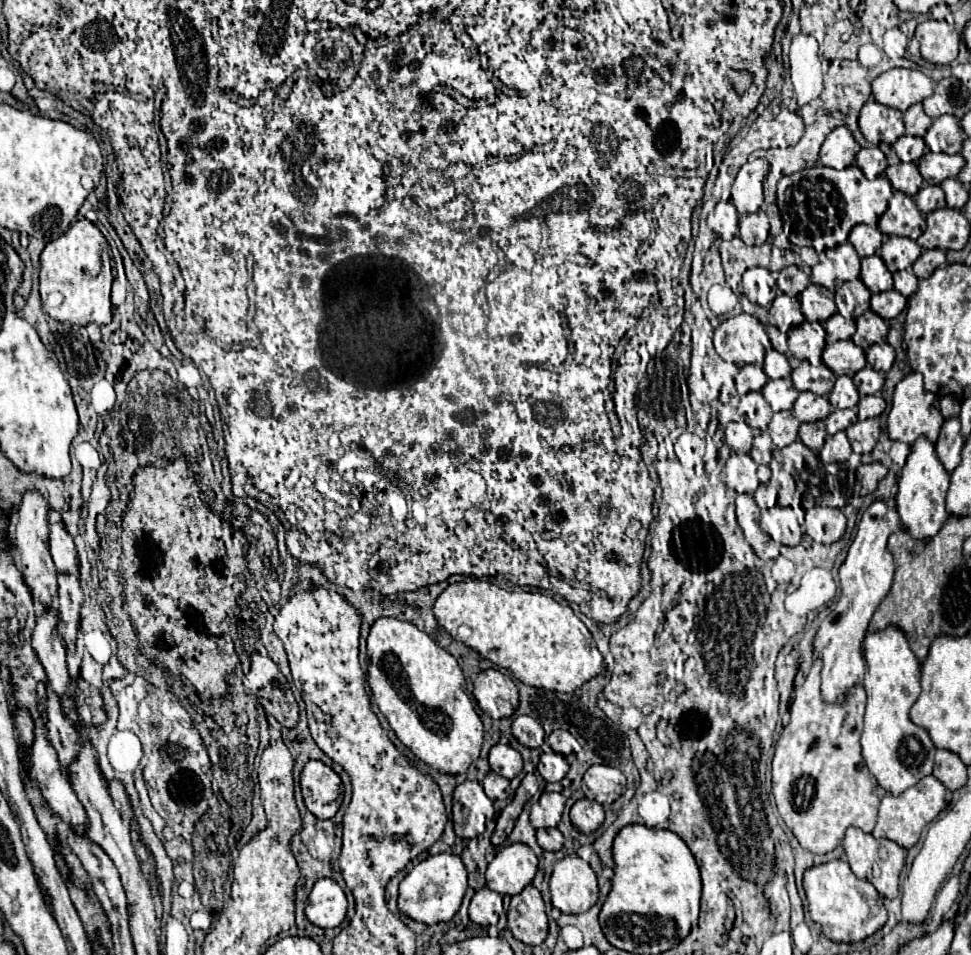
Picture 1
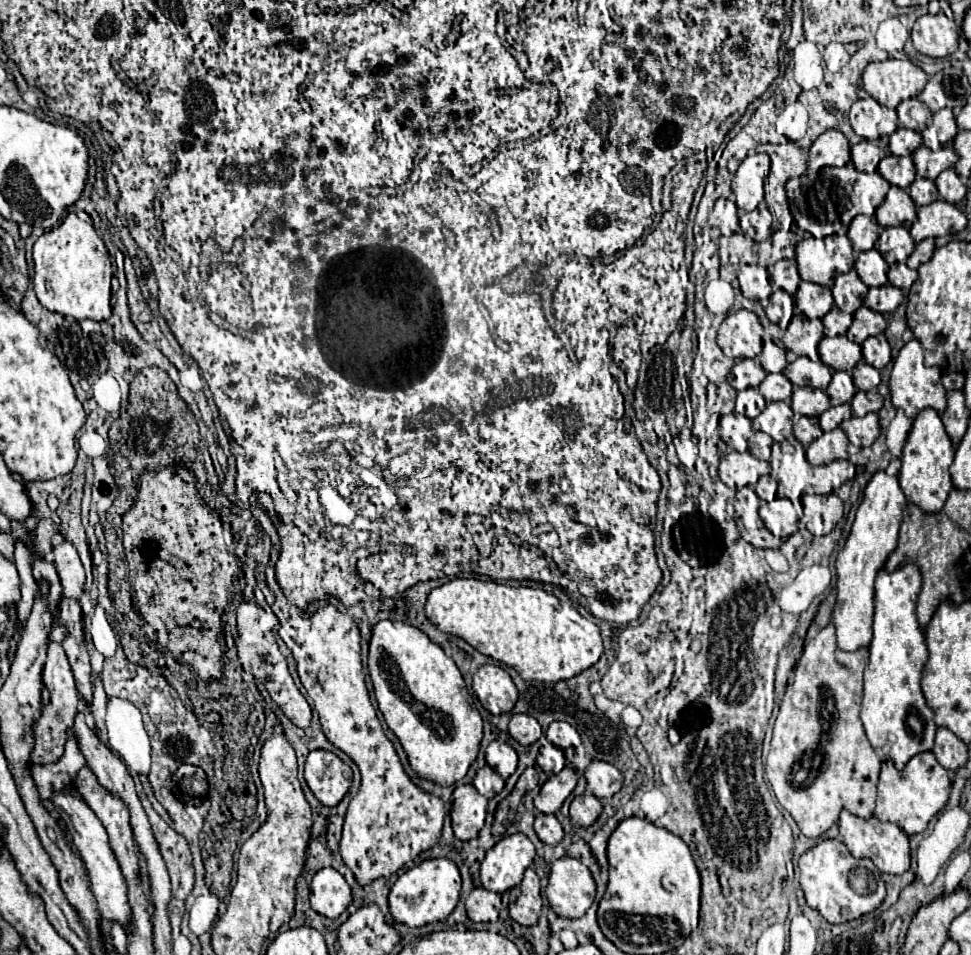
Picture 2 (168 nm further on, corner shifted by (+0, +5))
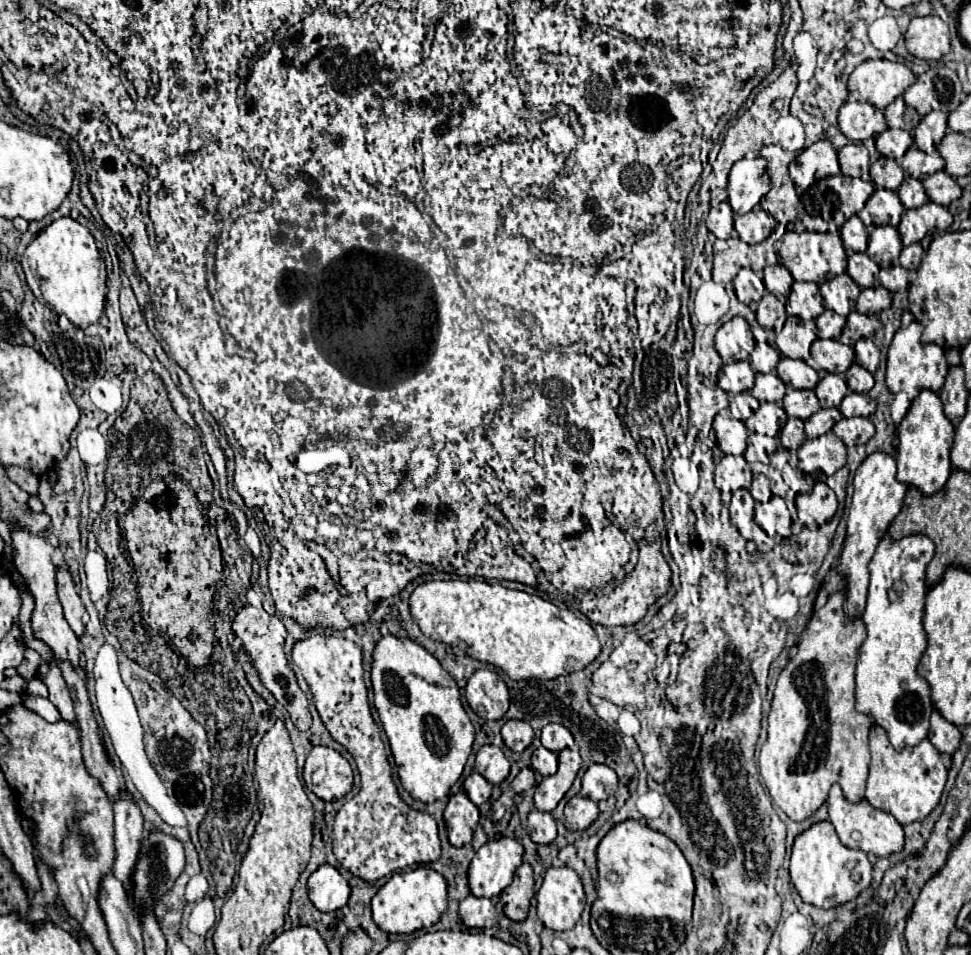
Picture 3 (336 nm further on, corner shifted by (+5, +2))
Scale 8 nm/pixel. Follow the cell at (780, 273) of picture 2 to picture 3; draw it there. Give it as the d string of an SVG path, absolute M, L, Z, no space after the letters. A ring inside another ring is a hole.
M769 265L765 267L765 277L763 277L763 283L767 287L769 293L773 293L777 299L785 301L789 291L791 291L791 285L793 285L793 277L789 275L789 271L781 265Z

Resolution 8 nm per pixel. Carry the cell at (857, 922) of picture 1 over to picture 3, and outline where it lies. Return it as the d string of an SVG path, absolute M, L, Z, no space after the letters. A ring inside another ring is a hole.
M823 821L811 825L807 831L795 837L789 871L791 881L805 903L817 905L821 909L831 909L855 899L863 889L869 887L873 865L861 849L845 847L839 841L833 825L829 821Z

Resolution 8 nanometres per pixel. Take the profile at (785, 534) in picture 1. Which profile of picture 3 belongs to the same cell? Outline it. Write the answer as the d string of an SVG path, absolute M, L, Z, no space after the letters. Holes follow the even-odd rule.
M773 496L767 503L755 502L755 522L770 536L792 536L792 516L783 498Z

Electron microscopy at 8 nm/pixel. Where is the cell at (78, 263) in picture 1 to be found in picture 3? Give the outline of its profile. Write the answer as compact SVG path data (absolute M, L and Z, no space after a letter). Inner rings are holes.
M61 217L53 221L47 229L43 229L37 239L27 245L21 257L21 265L25 271L27 285L35 291L35 283L39 283L43 301L55 313L67 315L73 325L85 329L87 325L97 323L103 315L107 273L105 263L95 245L95 237L85 225L77 223L71 217Z

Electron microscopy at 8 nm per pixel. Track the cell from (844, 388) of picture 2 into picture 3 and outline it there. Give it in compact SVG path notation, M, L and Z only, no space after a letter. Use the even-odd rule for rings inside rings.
M825 373L815 387L815 395L817 395L821 407L839 407L841 399L847 393L849 393L849 387L845 383L845 377L835 375L835 373Z

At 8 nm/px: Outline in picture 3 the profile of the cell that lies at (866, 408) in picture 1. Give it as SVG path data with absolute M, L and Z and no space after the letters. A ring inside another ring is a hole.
M847 393L841 401L841 413L843 417L869 417L875 413L877 403L867 393Z

